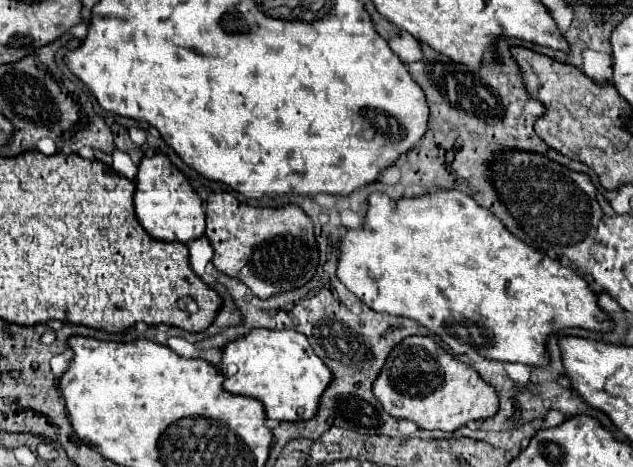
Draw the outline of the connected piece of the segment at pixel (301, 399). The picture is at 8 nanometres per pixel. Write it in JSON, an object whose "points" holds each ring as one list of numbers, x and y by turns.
{"points":[[256,328,248,336,238,338,224,348,222,366,226,368,224,388,232,394,262,400,266,416,278,422,314,418,324,390,334,380,330,368,314,354,308,338,294,330]]}

